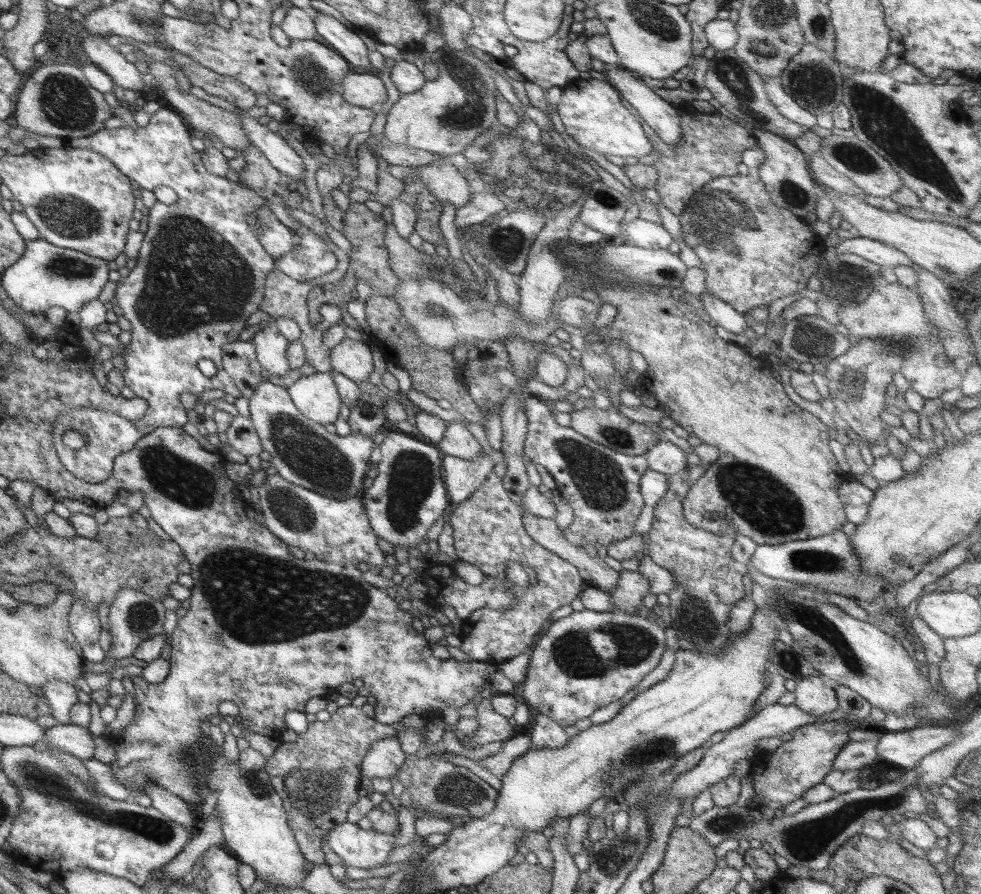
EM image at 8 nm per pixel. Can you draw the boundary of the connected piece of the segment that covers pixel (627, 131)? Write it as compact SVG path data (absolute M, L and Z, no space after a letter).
M575 80L573 84L561 88L559 104L555 106L555 114L559 116L567 136L573 138L575 144L597 152L599 156L617 156L621 160L627 158L643 158L653 152L649 146L639 122L631 116L623 104L619 94L601 80Z

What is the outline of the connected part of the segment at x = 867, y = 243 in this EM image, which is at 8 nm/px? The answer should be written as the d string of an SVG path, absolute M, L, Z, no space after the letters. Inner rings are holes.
M851 238L851 240L843 240L839 244L839 252L851 252L857 254L861 258L865 258L867 262L877 264L881 270L893 270L897 266L909 266L913 268L913 262L903 254L897 252L885 244L879 244L875 240L865 240L865 238Z

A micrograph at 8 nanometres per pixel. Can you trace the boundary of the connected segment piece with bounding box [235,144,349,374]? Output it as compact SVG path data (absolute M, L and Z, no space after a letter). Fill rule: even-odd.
M247 144L247 146L243 148L243 152L235 152L235 156L243 158L243 162L245 162L243 170L237 172L237 178L241 178L241 184L245 184L247 188L251 188L255 194L259 194L259 196L265 198L265 200L269 200L271 196L277 196L277 198L283 202L283 208L285 208L285 212L287 212L287 218L291 218L293 222L297 222L297 226L309 230L311 236L321 238L321 240L327 244L327 248L337 256L337 266L335 266L335 270L331 270L329 274L317 276L317 278L313 278L313 280L307 280L307 282L293 280L293 278L289 278L289 276L283 276L279 270L273 270L273 272L267 274L267 278L265 278L263 300L261 300L261 306L259 306L265 316L269 314L269 316L273 316L273 318L291 318L291 320L299 326L299 330L301 330L299 342L303 344L303 350L305 350L305 364L309 364L311 368L315 368L319 374L329 374L329 372L331 372L331 366L329 366L329 348L323 346L321 336L323 336L323 332L325 332L327 328L331 328L331 326L335 326L335 324L343 324L341 308L335 306L335 304L321 304L321 306L319 306L319 316L321 316L321 320L319 320L317 324L311 324L311 320L309 320L309 308L307 308L307 296L309 296L309 290L311 290L313 286L337 284L339 280L343 280L345 274L347 274L347 270L349 270L349 256L347 256L347 252L343 252L343 250L339 250L337 246L333 246L333 242L325 236L325 228L323 228L321 220L317 220L313 214L303 212L303 208L301 208L301 200L303 200L303 198L295 192L297 186L295 186L295 180L293 180L293 178L283 176L279 170L273 170L273 168L267 164L267 160L265 160L251 144Z

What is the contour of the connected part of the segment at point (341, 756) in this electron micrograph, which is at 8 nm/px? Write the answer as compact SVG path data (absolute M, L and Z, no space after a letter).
M343 706L337 708L327 722L311 722L295 742L287 742L267 758L263 770L269 776L271 788L283 800L283 810L287 814L287 826L301 856L313 864L313 868L323 866L323 836L337 824L347 822L347 808L357 802L359 790L359 766L365 760L369 746L375 740L397 736L393 726L375 722L367 718L361 708Z

